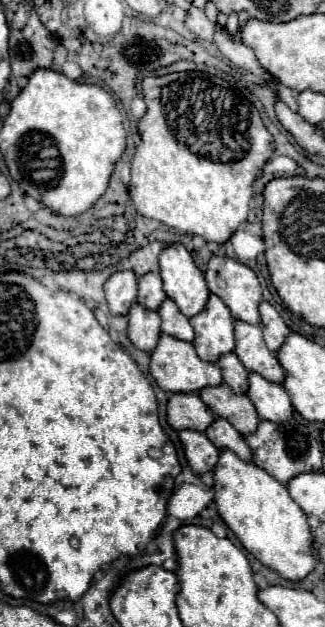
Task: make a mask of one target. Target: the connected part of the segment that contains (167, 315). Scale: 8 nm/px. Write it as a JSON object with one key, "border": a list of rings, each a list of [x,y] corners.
{"border":[[[165,298],[157,312],[161,316],[161,332],[165,332],[165,334],[169,334],[173,338],[185,340],[185,342],[193,340],[193,328],[189,324],[189,318],[179,312],[175,302]]]}

